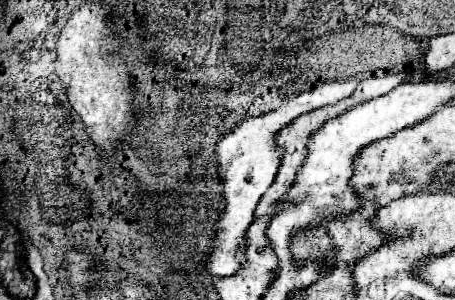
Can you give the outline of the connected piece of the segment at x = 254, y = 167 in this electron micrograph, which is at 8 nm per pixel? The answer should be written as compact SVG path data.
M356 79L322 83L316 89L310 89L306 93L296 95L294 99L290 99L280 109L274 109L274 111L260 115L260 117L244 119L240 125L236 125L232 131L224 133L218 139L216 159L218 159L218 167L220 167L222 187L226 191L226 195L224 195L226 209L224 209L224 215L216 223L214 247L212 247L210 261L208 261L210 271L214 271L218 277L230 277L230 275L236 275L246 265L244 233L248 233L248 227L254 221L254 211L256 211L258 201L268 191L268 187L274 183L274 177L278 173L278 167L280 167L280 161L282 161L282 155L284 155L284 149L276 143L276 135L284 127L288 127L294 119L298 119L300 115L350 97L354 93L356 85L358 85Z

